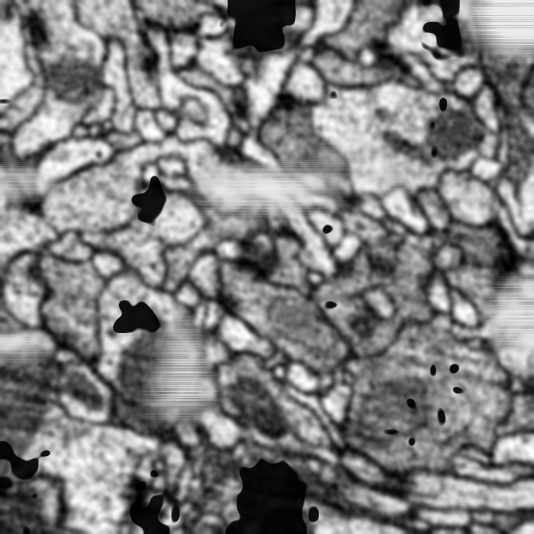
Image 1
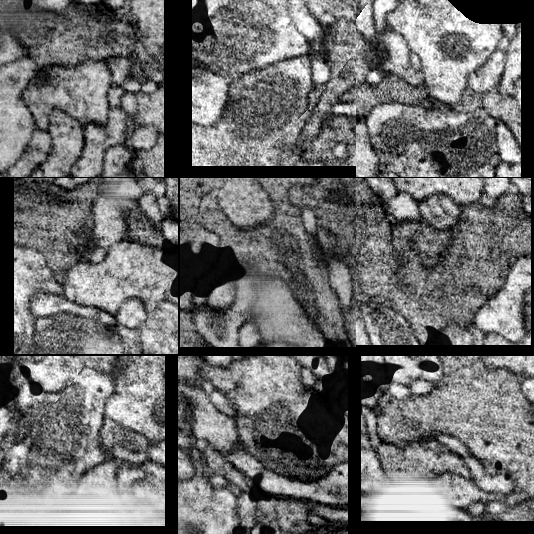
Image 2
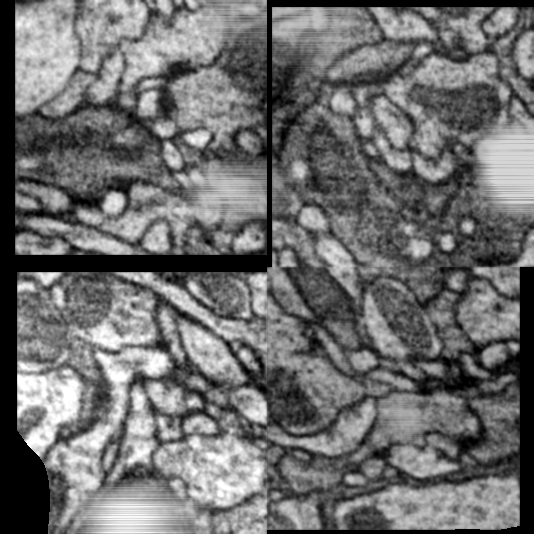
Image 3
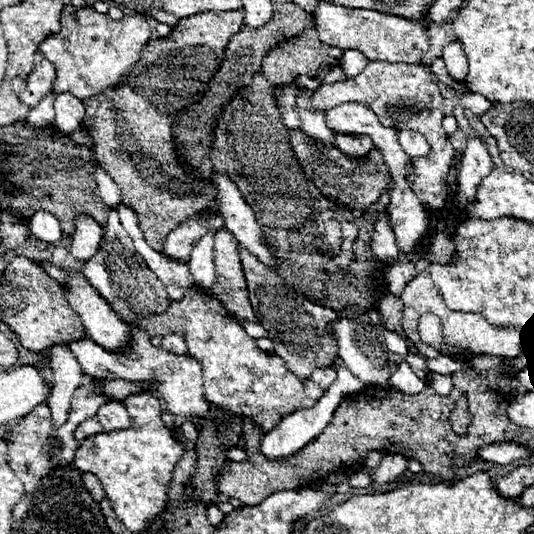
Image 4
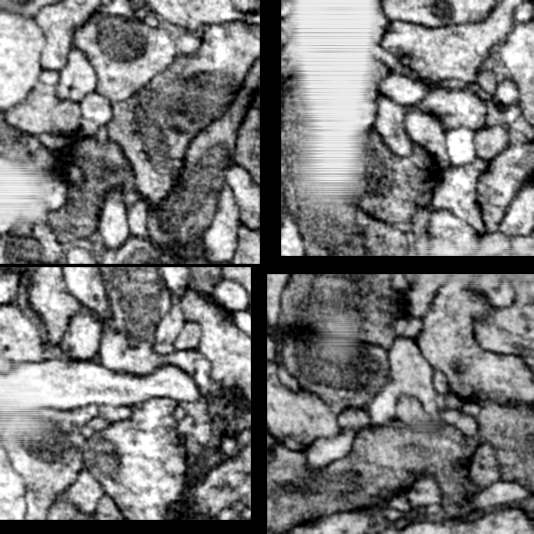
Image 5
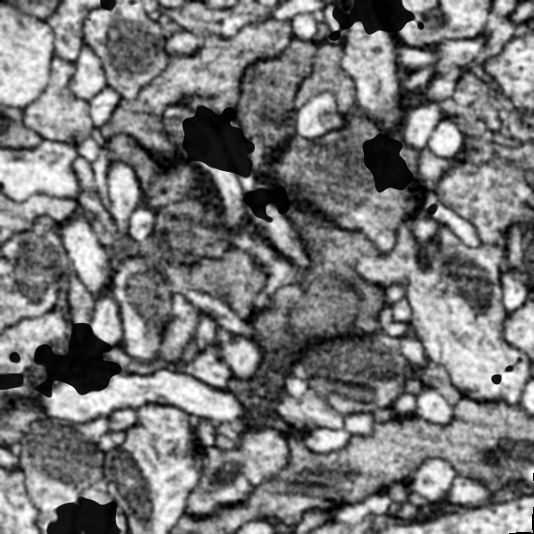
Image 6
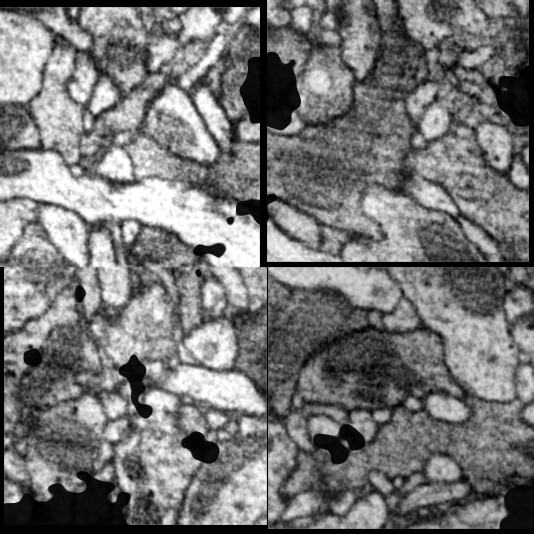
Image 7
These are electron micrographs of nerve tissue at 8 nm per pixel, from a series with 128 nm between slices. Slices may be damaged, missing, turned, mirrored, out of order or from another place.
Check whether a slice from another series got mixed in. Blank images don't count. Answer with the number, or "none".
none

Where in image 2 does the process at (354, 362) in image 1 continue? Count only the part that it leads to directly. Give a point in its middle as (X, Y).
(484, 409)

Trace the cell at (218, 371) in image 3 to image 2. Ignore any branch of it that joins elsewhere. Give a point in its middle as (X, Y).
(209, 424)

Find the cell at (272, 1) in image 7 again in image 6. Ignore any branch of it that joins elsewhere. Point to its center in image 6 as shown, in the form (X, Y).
(209, 80)

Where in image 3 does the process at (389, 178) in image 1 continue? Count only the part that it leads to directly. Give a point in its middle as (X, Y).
(450, 101)

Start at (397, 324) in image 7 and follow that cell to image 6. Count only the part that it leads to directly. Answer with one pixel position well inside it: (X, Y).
(402, 313)

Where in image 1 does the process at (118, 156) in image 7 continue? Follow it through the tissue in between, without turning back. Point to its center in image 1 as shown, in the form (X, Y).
(106, 263)

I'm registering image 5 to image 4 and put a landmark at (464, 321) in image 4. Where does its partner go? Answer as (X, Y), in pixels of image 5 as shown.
(491, 360)

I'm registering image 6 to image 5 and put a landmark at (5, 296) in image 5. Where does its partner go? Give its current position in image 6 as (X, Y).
(21, 310)

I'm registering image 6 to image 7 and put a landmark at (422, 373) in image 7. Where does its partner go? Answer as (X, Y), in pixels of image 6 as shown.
(422, 379)

